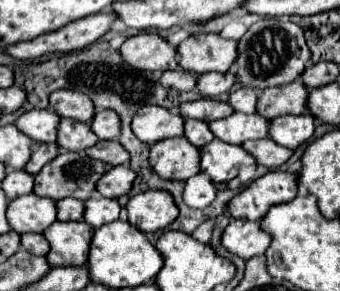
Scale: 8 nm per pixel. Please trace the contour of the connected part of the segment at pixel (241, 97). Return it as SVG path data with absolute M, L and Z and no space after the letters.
M241 86L239 90L235 90L231 96L229 96L229 104L237 110L237 112L245 112L245 114L251 114L255 112L255 102L257 102L259 94L247 86Z

